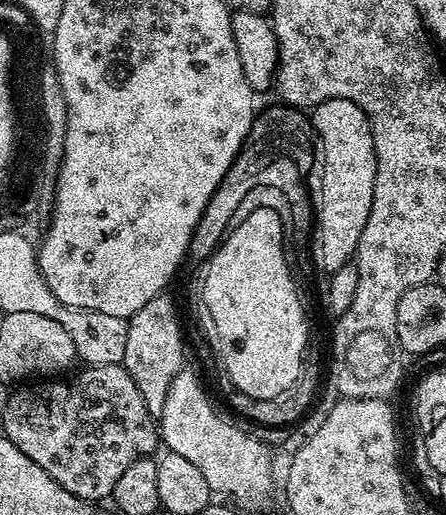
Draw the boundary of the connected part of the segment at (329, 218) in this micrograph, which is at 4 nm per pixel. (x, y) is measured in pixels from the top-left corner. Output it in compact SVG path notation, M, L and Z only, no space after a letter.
M347 98L324 100L312 109L311 123L319 141L319 168L321 164L321 181L311 192L315 213L311 229L313 264L325 274L332 274L357 255L363 226L367 226L367 214L371 214L377 159L369 119L355 102Z

